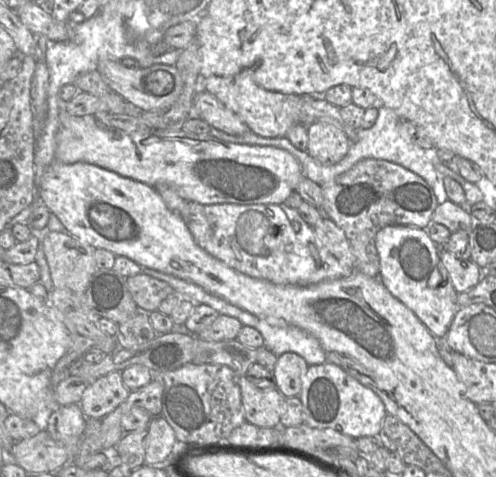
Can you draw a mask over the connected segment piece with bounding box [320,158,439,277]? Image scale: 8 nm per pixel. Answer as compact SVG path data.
M362 159L340 174L331 185L320 187L324 197L323 216L330 218L344 231L355 256L355 269L370 277L379 277L380 271L380 261L375 246L377 232L389 225L426 229L432 223L432 215L439 204L432 187L422 177L397 163L382 159Z

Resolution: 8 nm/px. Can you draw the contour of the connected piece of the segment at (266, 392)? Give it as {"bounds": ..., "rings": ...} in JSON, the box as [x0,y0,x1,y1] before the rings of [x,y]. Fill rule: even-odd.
{"bounds":[239,375,287,428],"rings":[[[246,375],[239,377],[245,422],[259,428],[280,427],[287,398],[277,388],[260,388]]]}

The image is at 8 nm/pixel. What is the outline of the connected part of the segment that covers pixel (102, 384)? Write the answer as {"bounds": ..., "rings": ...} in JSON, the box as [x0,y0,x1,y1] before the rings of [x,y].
{"bounds":[79,372,129,419],"rings":[[[111,372],[87,387],[79,405],[86,418],[102,419],[122,404],[129,394],[121,372]]]}

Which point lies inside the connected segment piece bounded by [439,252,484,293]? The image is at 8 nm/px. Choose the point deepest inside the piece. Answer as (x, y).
(465, 274)

